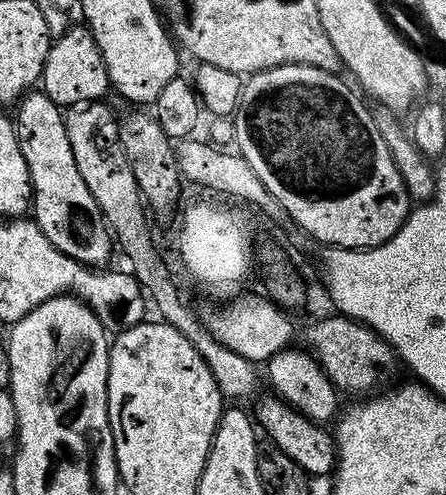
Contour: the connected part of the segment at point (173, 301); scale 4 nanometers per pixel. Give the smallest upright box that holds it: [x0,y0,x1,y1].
[65,100,204,339]

